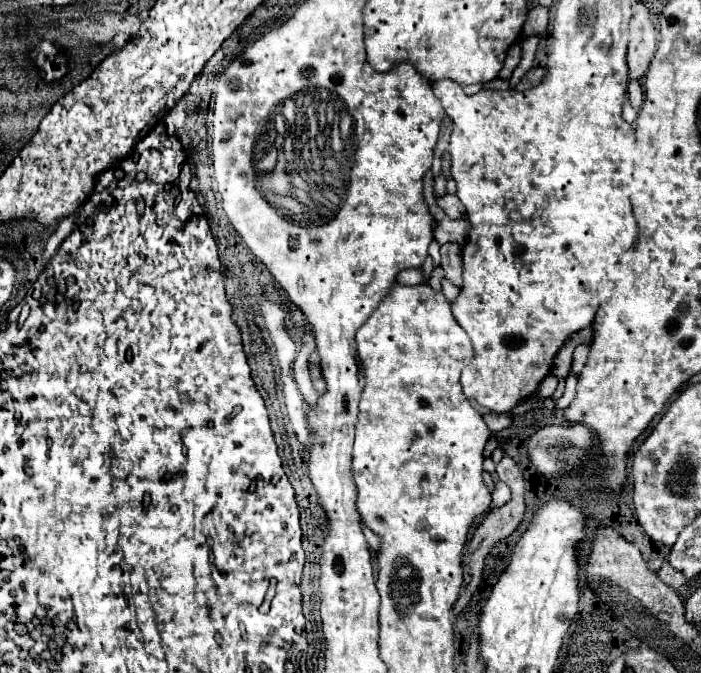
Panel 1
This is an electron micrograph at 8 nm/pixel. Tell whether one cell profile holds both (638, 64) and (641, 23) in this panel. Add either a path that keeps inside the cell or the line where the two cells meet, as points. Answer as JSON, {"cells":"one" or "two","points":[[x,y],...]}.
{"cells":"one","points":[[646,47]]}

